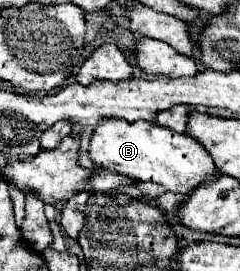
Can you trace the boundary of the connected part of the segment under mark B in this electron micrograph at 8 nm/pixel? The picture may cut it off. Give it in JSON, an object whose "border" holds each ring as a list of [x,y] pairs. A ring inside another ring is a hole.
{"border":[[[123,118],[101,120],[89,140],[89,158],[95,166],[125,174],[143,182],[157,182],[169,192],[189,194],[205,178],[213,178],[219,172],[215,170],[213,160],[203,150],[203,146],[189,134],[177,134],[165,126],[153,122],[125,122]]]}

